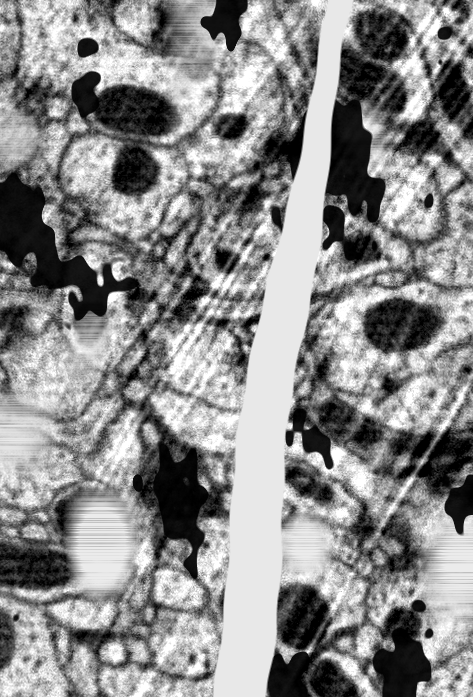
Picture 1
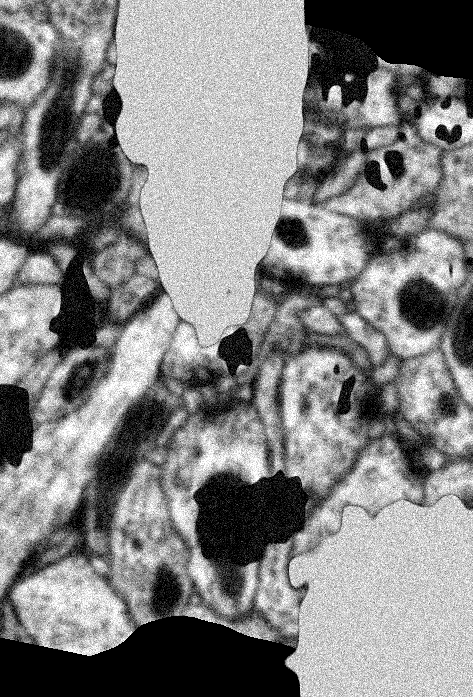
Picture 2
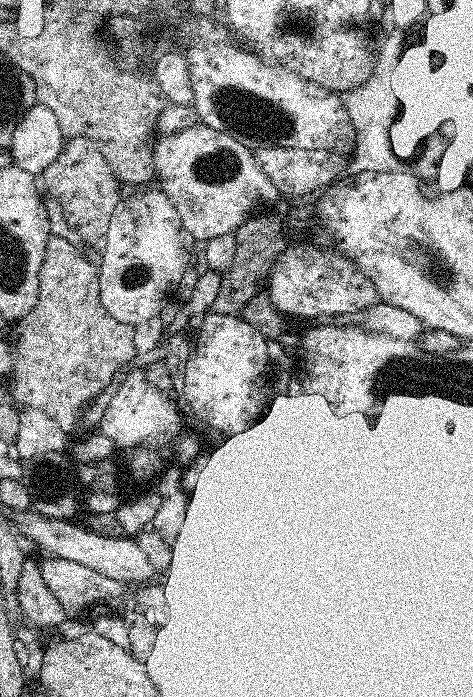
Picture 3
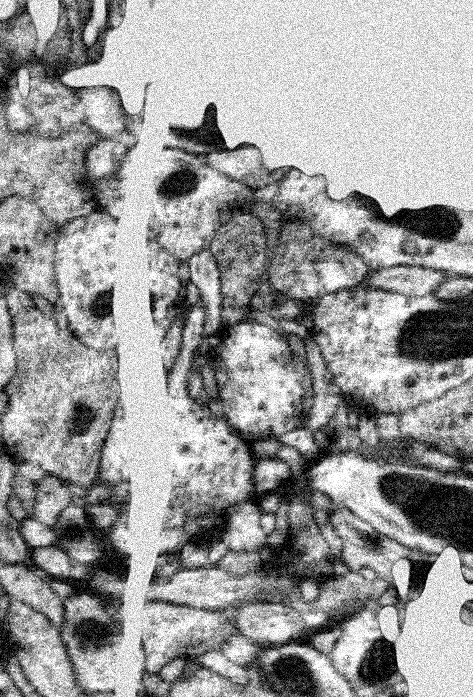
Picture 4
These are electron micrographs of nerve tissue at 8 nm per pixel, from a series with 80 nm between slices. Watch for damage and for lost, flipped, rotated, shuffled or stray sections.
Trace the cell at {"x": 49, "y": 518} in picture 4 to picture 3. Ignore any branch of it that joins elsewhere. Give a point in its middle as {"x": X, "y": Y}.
{"x": 37, "y": 435}

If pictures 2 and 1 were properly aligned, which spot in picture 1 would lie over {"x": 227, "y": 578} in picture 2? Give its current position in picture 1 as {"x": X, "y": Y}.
{"x": 467, "y": 312}

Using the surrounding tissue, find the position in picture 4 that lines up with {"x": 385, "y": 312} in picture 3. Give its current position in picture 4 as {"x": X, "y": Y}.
{"x": 384, "y": 271}

